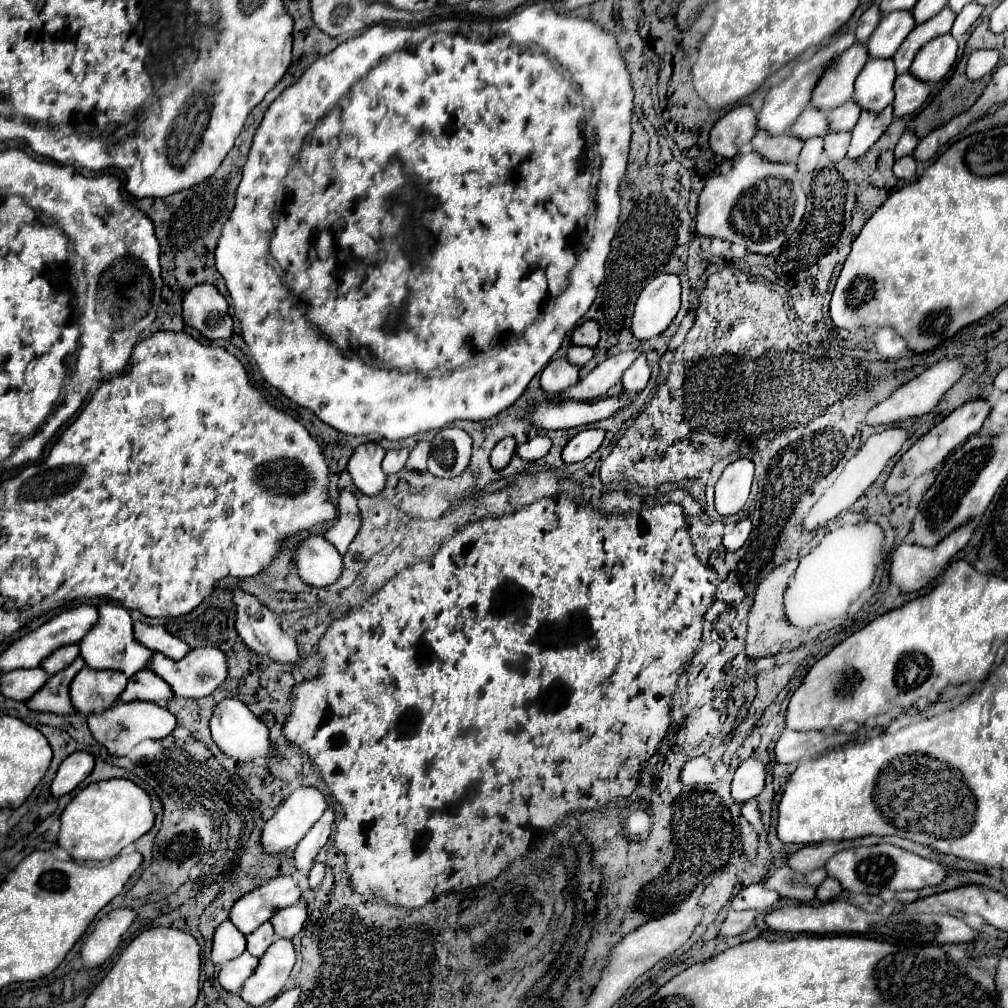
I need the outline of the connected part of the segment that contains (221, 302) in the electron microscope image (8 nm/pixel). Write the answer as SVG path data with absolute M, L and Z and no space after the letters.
M200 284L184 296L184 322L196 328L208 340L228 340L234 322L228 314L226 298L212 284Z

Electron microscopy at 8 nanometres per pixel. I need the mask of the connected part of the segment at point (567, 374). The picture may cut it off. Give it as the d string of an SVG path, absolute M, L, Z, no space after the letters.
M558 358L548 362L548 366L542 370L542 388L544 392L562 392L564 388L572 386L578 382L578 372L580 368L570 364L566 358Z

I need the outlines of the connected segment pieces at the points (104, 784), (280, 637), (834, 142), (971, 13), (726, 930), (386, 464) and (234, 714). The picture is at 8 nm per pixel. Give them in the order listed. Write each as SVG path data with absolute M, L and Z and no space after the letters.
M112 778L82 788L60 816L58 846L74 860L104 860L116 856L124 846L136 842L154 826L150 796L132 780Z
M232 588L232 602L236 608L236 630L250 650L254 650L256 654L266 654L272 660L282 662L282 664L298 664L302 660L298 654L298 644L296 644L294 636L290 636L282 630L280 620L266 606L262 606L258 602L258 598L254 598L252 594L248 594L240 588Z
M828 132L824 136L824 152L832 162L846 158L848 144L850 144L850 132Z
M970 2L970 6L966 6L966 8L956 16L956 22L954 22L950 34L952 34L954 38L960 38L964 32L968 32L968 30L976 24L976 20L982 16L982 12L984 12L984 6L980 6L978 2Z
M730 910L726 922L720 928L720 934L722 936L738 936L738 934L746 932L754 924L756 916L758 916L758 912L754 912L754 910L744 910L744 912Z
M394 448L394 450L388 450L384 460L382 460L382 468L386 474L394 474L394 472L400 472L404 470L404 462L408 458L408 448Z
M236 698L230 700L222 700L210 720L210 730L212 730L212 740L216 742L216 746L232 760L236 762L250 762L256 758L262 760L272 760L276 756L276 746L272 744L270 736L268 736L268 726L256 718L246 704L242 704Z

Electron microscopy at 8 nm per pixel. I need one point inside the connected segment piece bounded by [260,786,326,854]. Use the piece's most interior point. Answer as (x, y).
(296, 815)

